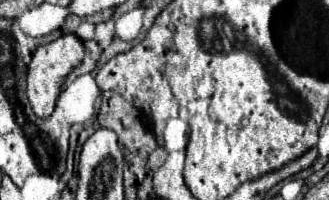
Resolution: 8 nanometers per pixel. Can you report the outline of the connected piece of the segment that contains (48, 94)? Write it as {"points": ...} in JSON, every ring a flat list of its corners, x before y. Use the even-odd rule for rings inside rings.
{"points":[[66,34,46,46,40,46,32,54,32,62,28,64,28,100,30,100,30,106,38,118,48,118,54,112,64,78,76,66,80,66,82,58,84,58,84,46,74,34]]}

